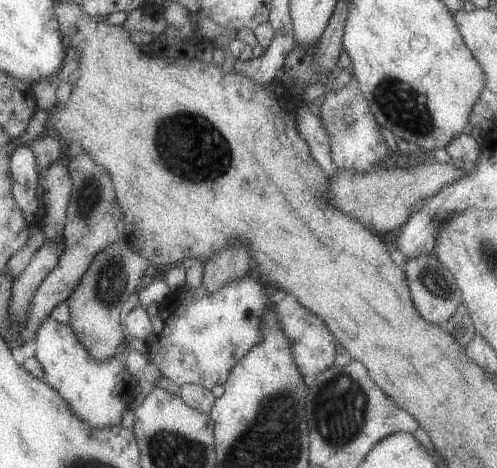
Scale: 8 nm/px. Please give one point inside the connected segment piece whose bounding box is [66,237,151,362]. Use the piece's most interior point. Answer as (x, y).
(95, 304)

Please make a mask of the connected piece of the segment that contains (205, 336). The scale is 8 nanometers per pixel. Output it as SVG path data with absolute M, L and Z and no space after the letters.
M253 271L227 282L213 294L205 292L203 285L178 293L162 302L157 316L150 319L152 329L144 338L146 355L162 377L169 378L179 387L196 384L210 390L215 385L223 385L231 366L262 339L259 322L266 304L274 298L265 292Z

